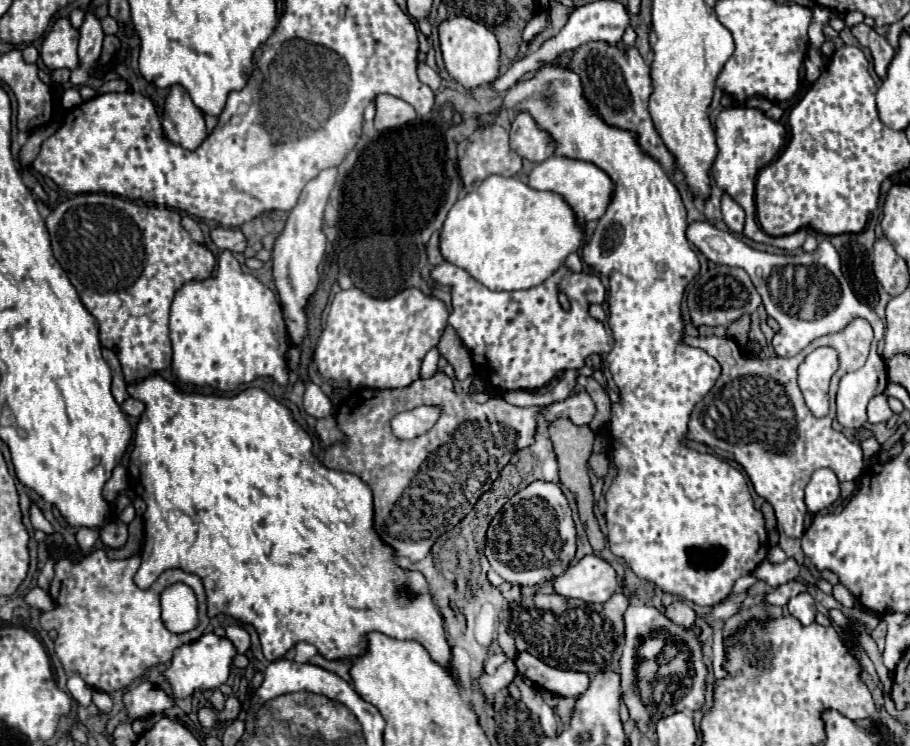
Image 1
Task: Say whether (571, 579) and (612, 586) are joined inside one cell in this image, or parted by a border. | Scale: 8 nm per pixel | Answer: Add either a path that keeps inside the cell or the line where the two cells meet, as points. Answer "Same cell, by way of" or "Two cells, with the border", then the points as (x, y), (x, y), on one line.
Same cell, by way of (592, 587)

